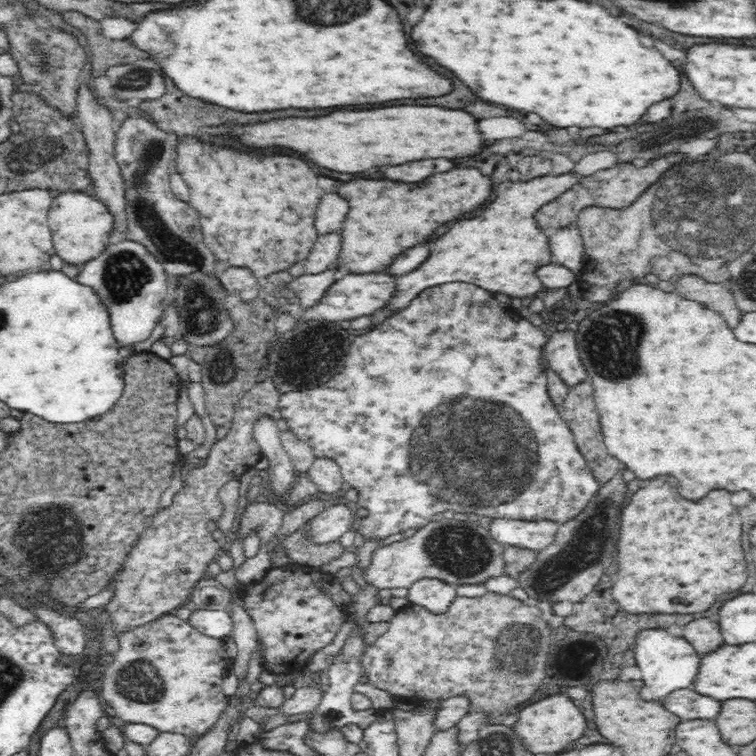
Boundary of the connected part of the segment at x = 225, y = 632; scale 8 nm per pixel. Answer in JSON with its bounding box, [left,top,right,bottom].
[188,609,234,640]

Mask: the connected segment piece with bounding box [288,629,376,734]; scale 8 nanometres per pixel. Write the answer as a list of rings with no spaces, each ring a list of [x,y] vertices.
[[[353,629],[352,632],[346,640],[344,656],[338,656],[336,664],[332,664],[326,671],[328,685],[324,688],[325,693],[322,694],[321,702],[316,707],[316,710],[300,716],[292,716],[292,718],[288,718],[288,722],[303,722],[307,724],[309,732],[313,732],[314,734],[330,734],[330,732],[340,732],[340,730],[342,730],[344,726],[348,726],[348,724],[356,724],[364,730],[376,720],[376,710],[374,708],[371,707],[368,708],[368,710],[364,710],[364,712],[358,712],[358,714],[356,714],[351,707],[351,698],[354,693],[353,686],[356,686],[362,674],[360,656],[365,650],[362,635],[360,638],[357,638],[357,636],[355,636],[355,629]]]

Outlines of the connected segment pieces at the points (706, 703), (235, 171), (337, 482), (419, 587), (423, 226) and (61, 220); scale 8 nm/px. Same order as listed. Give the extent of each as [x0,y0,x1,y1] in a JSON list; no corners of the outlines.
[[662,690,720,720],[176,140,324,282],[304,458,343,496],[407,578,458,616],[337,166,492,274],[48,191,113,266]]

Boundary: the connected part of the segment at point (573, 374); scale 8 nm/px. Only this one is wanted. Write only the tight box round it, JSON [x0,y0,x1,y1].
[546,328,589,387]

